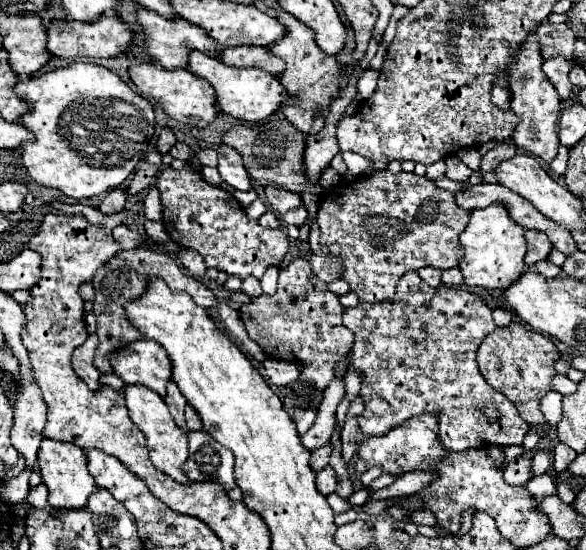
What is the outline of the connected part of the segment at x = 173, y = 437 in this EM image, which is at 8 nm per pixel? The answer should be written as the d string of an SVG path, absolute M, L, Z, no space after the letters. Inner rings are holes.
M125 386L125 400L127 400L127 408L129 408L129 416L131 420L141 428L141 432L145 434L147 438L147 448L149 448L149 456L151 456L151 462L161 470L165 472L167 476L171 476L173 480L185 484L185 482L191 482L187 478L187 474L183 472L183 464L189 456L189 448L187 448L187 432L181 430L175 420L171 418L163 398L145 388L145 386Z

